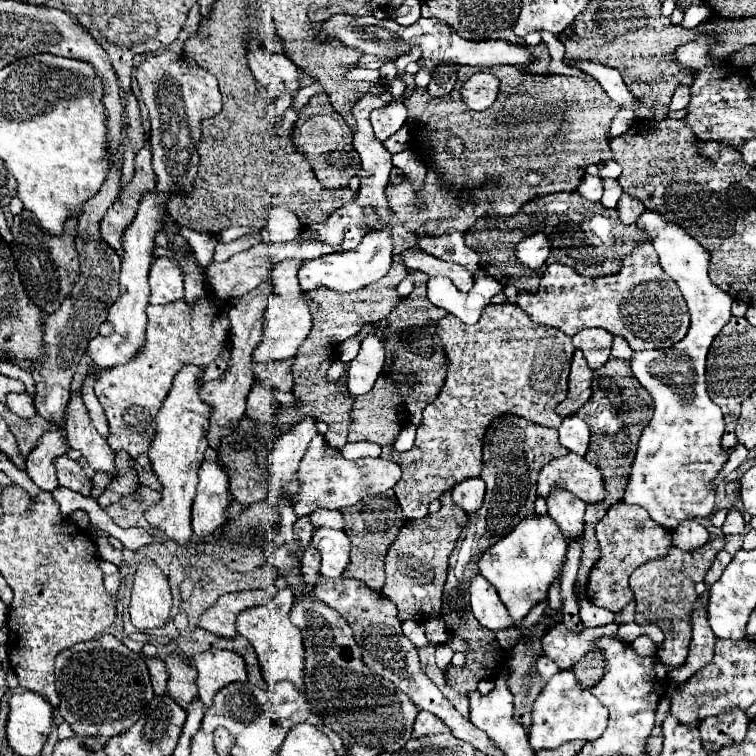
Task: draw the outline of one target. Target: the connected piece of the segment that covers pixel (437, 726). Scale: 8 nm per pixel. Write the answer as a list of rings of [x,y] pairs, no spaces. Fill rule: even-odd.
[[[424,710],[418,712],[416,722],[414,722],[414,732],[412,732],[414,738],[430,736],[430,734],[442,734],[442,732],[450,732],[450,728],[440,718],[434,718],[430,712],[424,712]]]

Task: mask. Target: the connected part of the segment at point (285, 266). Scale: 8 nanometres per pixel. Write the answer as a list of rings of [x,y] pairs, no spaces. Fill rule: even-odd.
[[[282,260],[272,270],[272,282],[274,282],[274,294],[272,296],[280,296],[284,300],[302,296],[302,288],[300,288],[298,278],[296,278],[298,266],[300,266],[300,260]]]

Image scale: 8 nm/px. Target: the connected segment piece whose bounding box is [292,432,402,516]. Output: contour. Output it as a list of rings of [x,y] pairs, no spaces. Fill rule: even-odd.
[[[318,432],[300,460],[296,478],[298,478],[298,492],[292,496],[292,508],[296,516],[306,516],[318,508],[342,509],[353,506],[360,500],[360,496],[374,496],[390,490],[402,476],[402,470],[396,462],[386,458],[360,458],[356,462],[346,460],[340,450],[330,448],[322,434]]]

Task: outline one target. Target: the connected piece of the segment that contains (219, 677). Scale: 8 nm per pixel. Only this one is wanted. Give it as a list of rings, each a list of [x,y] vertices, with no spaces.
[[[208,650],[192,656],[192,664],[198,670],[198,694],[204,706],[212,706],[214,694],[230,684],[246,680],[246,662],[232,650]]]

